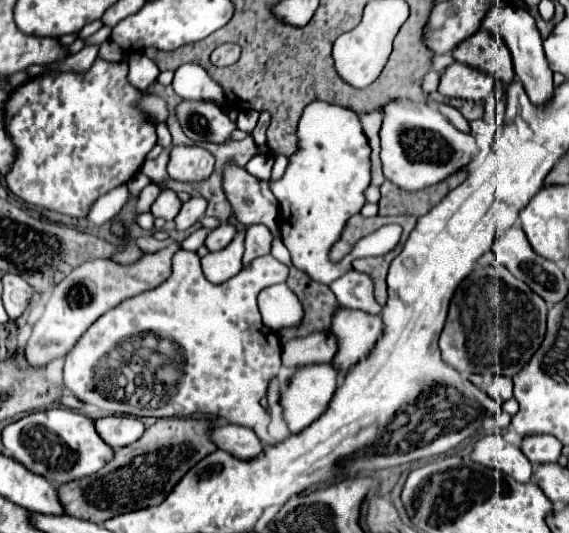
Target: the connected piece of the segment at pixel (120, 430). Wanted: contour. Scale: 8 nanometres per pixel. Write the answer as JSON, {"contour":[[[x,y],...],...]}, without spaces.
{"contour":[[[133,416],[99,418],[99,420],[95,420],[95,428],[97,428],[97,434],[101,436],[101,440],[105,440],[105,444],[109,444],[111,448],[121,448],[121,446],[133,444],[137,440],[137,436],[141,436],[145,432],[143,422]]]}

